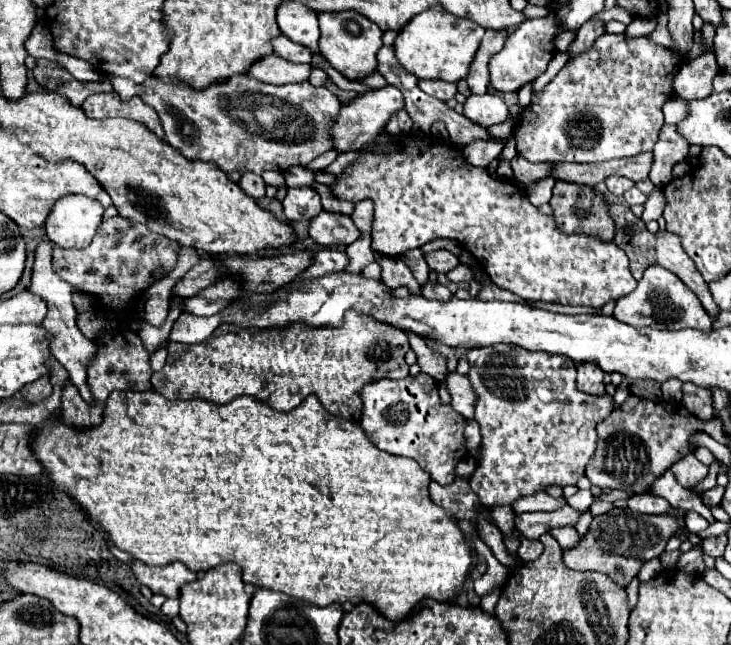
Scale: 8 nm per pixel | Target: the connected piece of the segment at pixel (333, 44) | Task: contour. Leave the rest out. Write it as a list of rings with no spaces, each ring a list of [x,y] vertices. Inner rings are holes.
[[[325,12],[317,14],[321,38],[319,38],[319,52],[325,56],[325,60],[337,68],[345,78],[349,80],[361,80],[363,76],[375,72],[375,54],[383,46],[381,36],[383,32],[375,26],[375,22],[369,22],[369,18],[357,14],[357,12]]]

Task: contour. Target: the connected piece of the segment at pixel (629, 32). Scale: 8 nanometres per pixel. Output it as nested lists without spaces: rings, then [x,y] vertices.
[[[635,18],[635,20],[627,26],[625,36],[629,36],[629,38],[647,36],[647,34],[651,34],[651,32],[655,30],[655,24],[657,24],[655,18]]]

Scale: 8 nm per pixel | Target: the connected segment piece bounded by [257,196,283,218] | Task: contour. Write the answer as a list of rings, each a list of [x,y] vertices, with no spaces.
[[[259,198],[257,200],[257,204],[263,208],[263,210],[267,210],[267,212],[273,212],[277,218],[283,218],[283,206],[281,206],[281,202],[277,200],[277,198]]]

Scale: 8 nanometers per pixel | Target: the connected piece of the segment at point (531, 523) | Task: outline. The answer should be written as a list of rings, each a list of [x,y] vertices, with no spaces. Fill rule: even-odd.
[[[563,506],[555,512],[523,512],[515,516],[515,528],[529,540],[537,540],[541,534],[553,530],[553,526],[575,526],[581,512],[571,506]]]

